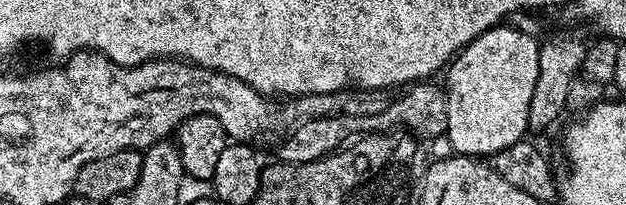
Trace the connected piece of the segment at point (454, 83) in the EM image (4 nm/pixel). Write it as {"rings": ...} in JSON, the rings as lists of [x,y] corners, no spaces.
{"rings":[[[496,26],[490,28],[488,32],[483,32],[474,42],[467,44],[462,52],[458,53],[450,61],[447,72],[447,84],[445,83],[445,91],[447,94],[447,131],[445,140],[451,143],[450,151],[460,156],[474,156],[476,158],[486,157],[488,154],[494,154],[505,150],[509,146],[513,146],[517,141],[524,139],[525,121],[529,114],[529,101],[533,99],[533,86],[537,86],[537,74],[539,73],[539,46],[540,41],[534,40],[531,32],[522,32],[514,26]]]}

